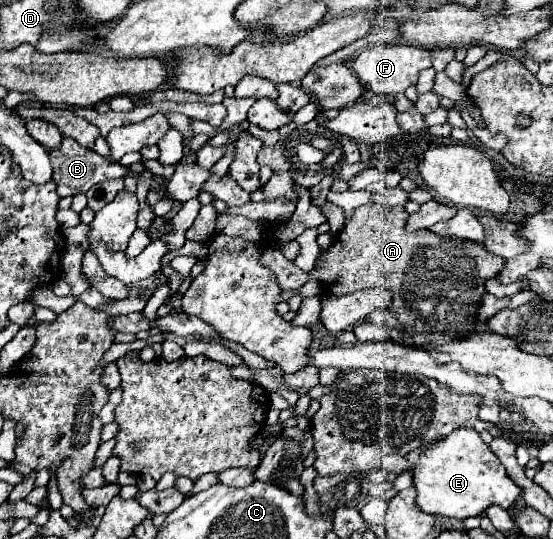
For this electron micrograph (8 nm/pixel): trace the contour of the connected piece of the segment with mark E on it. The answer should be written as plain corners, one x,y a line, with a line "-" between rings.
454,429
442,441
408,453
406,459
414,471
414,487
418,491
416,505
424,513
468,519
482,515
490,505
510,509
522,495
522,489
506,475
504,465
474,429

